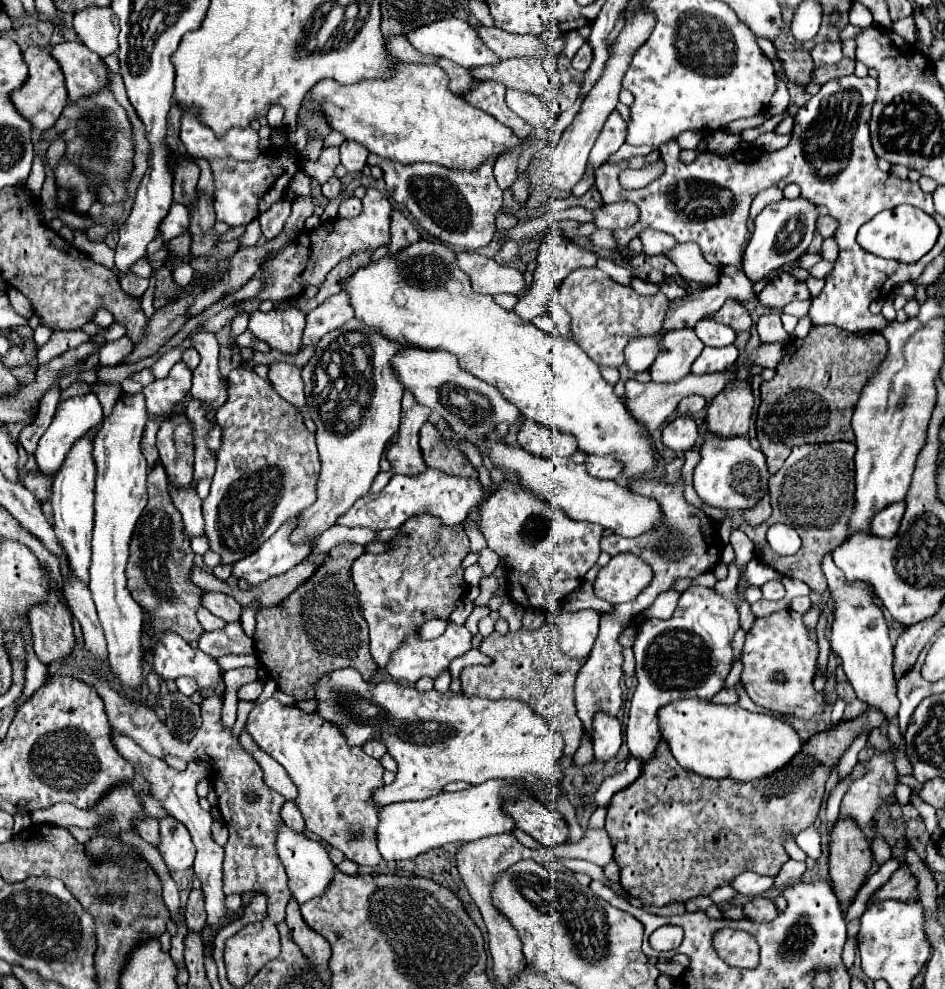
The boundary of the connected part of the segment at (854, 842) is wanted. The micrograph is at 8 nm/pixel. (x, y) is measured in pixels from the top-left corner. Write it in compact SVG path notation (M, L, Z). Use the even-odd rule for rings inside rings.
M839 818L833 832L831 832L831 844L829 844L829 876L833 882L835 896L839 898L843 914L847 914L851 902L855 900L859 888L865 884L867 872L871 870L871 848L865 838L865 834L859 830L859 826L851 818Z

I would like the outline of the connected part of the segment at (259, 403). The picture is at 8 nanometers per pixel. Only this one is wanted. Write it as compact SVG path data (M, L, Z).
M235 368L227 380L229 400L217 414L223 428L221 454L217 454L211 492L201 508L211 550L221 556L221 564L233 566L253 554L283 522L315 502L321 464L315 434L305 428L301 412L285 402L267 380L259 378L253 368Z

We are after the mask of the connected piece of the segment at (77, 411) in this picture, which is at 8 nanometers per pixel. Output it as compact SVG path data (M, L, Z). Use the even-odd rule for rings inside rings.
M93 392L89 394L79 394L79 396L71 396L63 402L59 402L53 422L51 426L45 430L45 434L39 440L39 446L35 450L35 460L37 460L37 468L45 470L45 474L53 474L53 470L59 470L69 448L73 446L75 440L79 440L81 436L85 436L89 430L93 430L95 426L99 426L103 420L103 410L101 404L97 400L97 396Z

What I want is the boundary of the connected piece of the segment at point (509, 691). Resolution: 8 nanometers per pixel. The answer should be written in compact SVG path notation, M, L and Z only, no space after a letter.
M541 626L539 630L509 632L507 636L493 632L491 636L483 638L479 650L493 662L487 666L463 668L459 676L461 690L479 698L517 698L527 702L537 714L541 714L547 726L553 726L557 732L561 732L565 740L565 754L573 756L579 748L583 728L573 702L573 684L581 664L561 654L557 646L557 632L549 626Z

